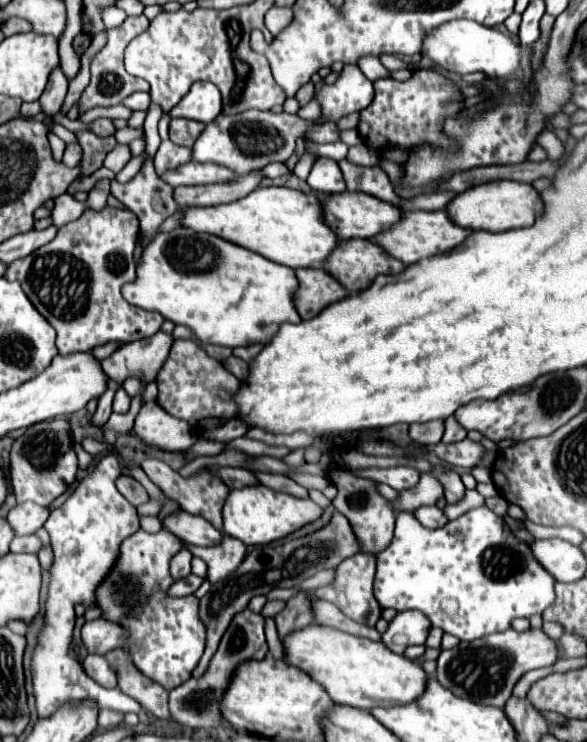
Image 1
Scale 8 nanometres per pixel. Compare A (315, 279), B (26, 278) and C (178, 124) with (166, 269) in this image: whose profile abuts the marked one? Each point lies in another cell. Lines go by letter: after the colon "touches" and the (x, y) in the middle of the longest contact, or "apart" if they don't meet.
A: touches (294, 295)
B: touches (133, 303)
C: apart

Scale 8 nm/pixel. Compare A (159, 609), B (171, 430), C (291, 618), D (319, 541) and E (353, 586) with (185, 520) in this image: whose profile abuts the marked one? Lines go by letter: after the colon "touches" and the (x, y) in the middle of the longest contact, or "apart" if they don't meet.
A: touches (172, 533)
B: apart
C: apart
D: apart
E: apart

